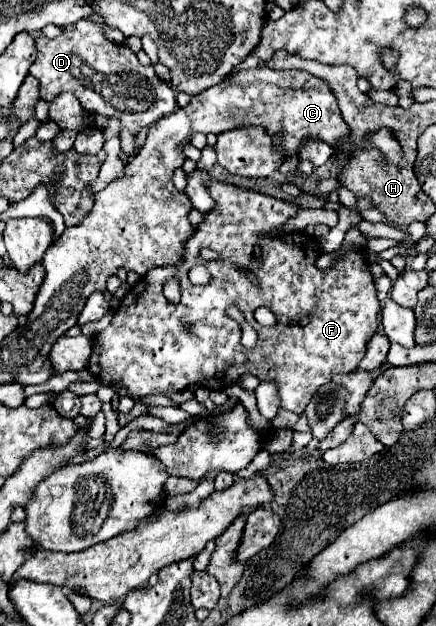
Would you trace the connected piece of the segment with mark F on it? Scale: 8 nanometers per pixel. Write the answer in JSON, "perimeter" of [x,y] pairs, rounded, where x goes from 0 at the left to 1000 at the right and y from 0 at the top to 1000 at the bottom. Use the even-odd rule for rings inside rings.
{"perimeter":[[[479,288],[475,304],[479,304],[484,316],[493,319],[493,332],[479,335],[479,339],[470,339],[470,342],[466,342],[466,351],[447,361],[443,377],[438,377],[438,380],[429,383],[429,390],[424,390],[415,419],[411,419],[411,422],[392,422],[392,425],[356,425],[356,428],[346,428],[346,431],[287,470],[287,476],[278,479],[268,498],[259,502],[255,518],[250,518],[241,527],[232,527],[232,530],[222,534],[222,540],[213,537],[213,562],[209,562],[200,591],[209,594],[209,601],[213,601],[218,607],[227,607],[227,610],[236,610],[236,613],[278,613],[278,617],[287,617],[291,626],[296,626],[296,636],[305,636],[305,639],[323,639],[323,636],[333,636],[333,633],[392,633],[392,629],[401,629],[401,626],[429,623],[429,620],[443,617],[443,613],[456,613],[456,617],[479,620],[479,623],[516,623],[516,620],[544,613],[557,597],[580,597],[580,601],[589,601],[599,610],[626,610],[626,613],[635,613],[640,636],[644,636],[644,652],[658,652],[658,655],[667,655],[667,658],[677,658],[677,661],[695,661],[695,658],[700,658],[700,649],[709,645],[713,633],[722,629],[722,623],[727,623],[732,617],[759,610],[759,604],[764,604],[768,597],[791,597],[791,594],[819,591],[828,572],[833,572],[837,562],[842,562],[842,546],[865,534],[874,482],[869,482],[869,476],[865,476],[865,460],[860,460],[860,450],[856,450],[856,438],[851,438],[851,431],[846,431],[846,419],[837,415],[833,399],[800,399],[800,403],[791,403],[759,428],[732,431],[732,428],[722,425],[722,419],[727,419],[727,412],[736,409],[736,396],[732,396],[722,377],[709,377],[709,374],[695,374],[695,371],[654,371],[654,367],[649,367],[649,361],[663,355],[663,348],[677,348],[677,345],[686,342],[686,335],[690,335],[686,326],[677,326],[677,323],[654,323],[654,319],[640,319],[640,316],[631,316],[631,313],[612,313],[612,310],[599,310],[599,307],[585,307],[585,304],[567,304],[567,300],[553,300],[553,297],[539,297],[539,294],[521,294],[521,291],[507,291],[507,288]],[[585,393],[594,393],[594,396],[603,399],[603,415],[599,415],[599,419],[580,419]],[[461,396],[484,396],[484,399],[502,403],[502,415],[489,415],[489,419],[461,415],[461,412],[456,412],[456,399],[461,399]],[[447,422],[466,422],[466,425],[484,435],[484,450],[479,450],[479,454],[470,454],[470,457],[438,454],[438,447],[433,447],[433,431],[438,431]],[[567,435],[589,444],[589,454],[576,450],[576,444],[567,441]],[[392,441],[411,441],[411,447],[415,447],[415,482],[411,482],[411,486],[397,486],[397,482],[388,482],[388,479],[374,473],[374,454],[378,454]],[[525,489],[544,489],[544,492],[557,498],[562,511],[589,527],[594,543],[589,543],[589,550],[585,550],[580,559],[562,559],[562,556],[553,553],[553,521],[548,521],[548,514],[539,514],[534,508],[521,505],[521,492],[525,492]],[[594,489],[617,492],[617,495],[635,505],[635,518],[631,518],[631,521],[608,524],[608,521],[599,521],[599,518],[580,508],[580,502],[585,502],[585,495],[589,495]],[[695,508],[704,508],[704,521],[681,521],[681,518],[677,518],[677,521],[658,521],[658,514],[690,514]]]}

